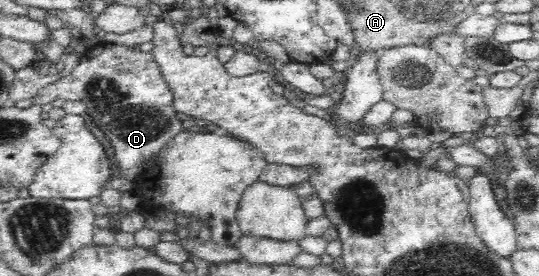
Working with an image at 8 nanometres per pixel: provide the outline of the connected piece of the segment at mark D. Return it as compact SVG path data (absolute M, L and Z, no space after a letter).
M112 43L92 45L82 53L74 70L57 82L42 88L32 98L42 106L56 99L79 101L104 132L114 148L114 160L123 169L136 168L150 161L158 151L179 132L184 131L182 120L174 108L174 96L166 83L160 65L151 51L142 51L138 45Z

